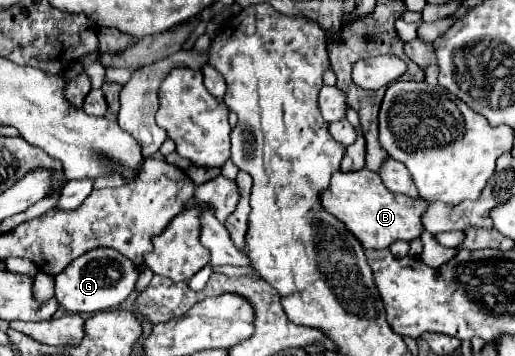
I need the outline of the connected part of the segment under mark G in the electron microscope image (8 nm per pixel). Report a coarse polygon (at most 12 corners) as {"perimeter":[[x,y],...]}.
{"perimeter":[[111,248],[75,258],[55,276],[71,314],[117,308],[139,266]]}

